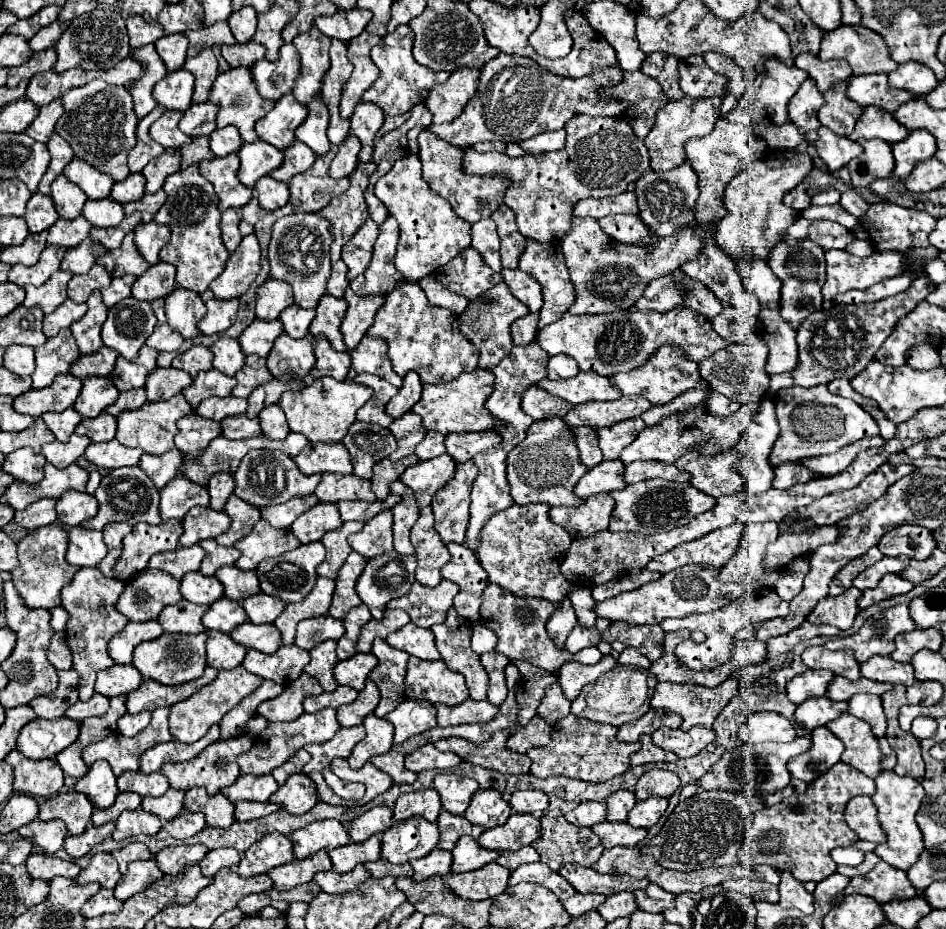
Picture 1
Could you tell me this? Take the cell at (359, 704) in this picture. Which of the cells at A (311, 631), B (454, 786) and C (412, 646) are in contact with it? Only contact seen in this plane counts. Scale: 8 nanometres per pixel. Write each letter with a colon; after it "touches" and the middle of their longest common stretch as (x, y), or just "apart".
A: apart
B: apart
C: apart

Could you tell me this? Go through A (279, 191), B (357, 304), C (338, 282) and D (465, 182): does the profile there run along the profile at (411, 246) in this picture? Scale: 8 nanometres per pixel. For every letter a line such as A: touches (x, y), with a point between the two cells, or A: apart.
A: apart
B: apart
C: apart
D: touches (439, 194)

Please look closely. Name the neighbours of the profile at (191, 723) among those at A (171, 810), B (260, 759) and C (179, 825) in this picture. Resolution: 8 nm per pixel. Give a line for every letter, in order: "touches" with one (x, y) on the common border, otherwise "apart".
A: apart
B: apart
C: apart

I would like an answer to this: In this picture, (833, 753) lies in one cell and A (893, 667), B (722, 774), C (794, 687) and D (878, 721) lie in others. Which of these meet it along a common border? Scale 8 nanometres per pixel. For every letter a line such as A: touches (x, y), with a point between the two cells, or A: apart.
A: apart
B: touches (796, 755)
C: apart
D: apart

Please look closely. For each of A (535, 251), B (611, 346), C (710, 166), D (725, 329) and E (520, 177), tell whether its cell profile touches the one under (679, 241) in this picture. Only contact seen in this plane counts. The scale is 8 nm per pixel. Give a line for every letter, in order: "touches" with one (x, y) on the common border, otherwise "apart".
A: touches (569, 275)
B: touches (598, 313)
C: touches (702, 224)
D: touches (700, 251)
E: touches (569, 230)

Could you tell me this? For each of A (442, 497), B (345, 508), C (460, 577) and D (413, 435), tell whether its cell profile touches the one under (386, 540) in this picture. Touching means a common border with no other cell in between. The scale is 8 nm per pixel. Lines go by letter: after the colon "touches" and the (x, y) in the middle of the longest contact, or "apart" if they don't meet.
A: apart
B: touches (376, 514)
C: apart
D: apart

